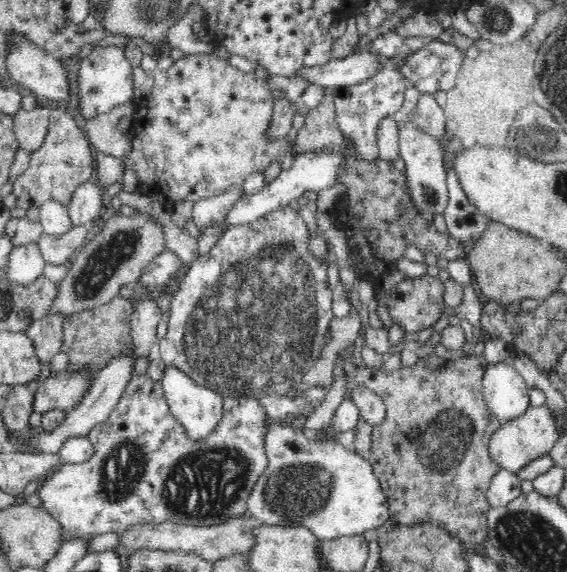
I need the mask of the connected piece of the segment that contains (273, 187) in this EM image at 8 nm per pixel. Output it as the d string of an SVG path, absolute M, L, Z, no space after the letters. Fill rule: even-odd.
M330 148L321 150L321 152L314 151L294 155L292 161L293 166L291 166L289 170L281 170L279 174L277 174L267 186L261 188L259 192L250 195L243 194L241 198L227 210L225 220L201 228L199 238L197 238L199 255L205 255L211 248L214 248L213 246L215 246L219 240L222 240L223 234L230 228L253 224L253 222L257 222L257 220L269 214L269 212L279 210L281 207L293 205L299 198L303 197L306 191L318 193L326 188L334 187L337 184L337 169L341 168L341 164L343 164L343 159L337 155L337 150L330 150Z

